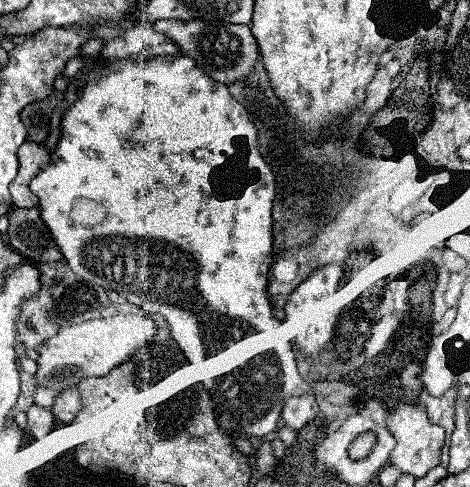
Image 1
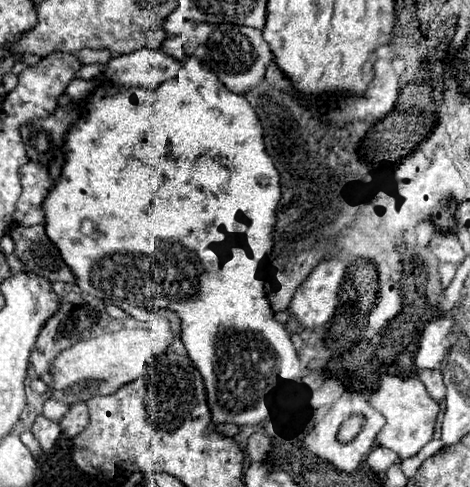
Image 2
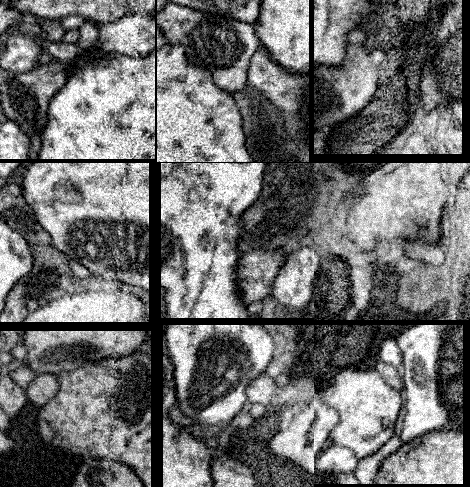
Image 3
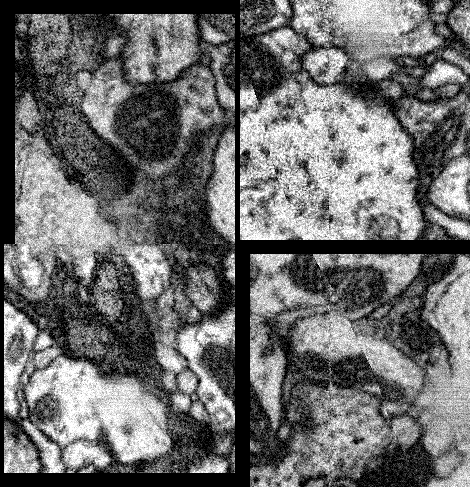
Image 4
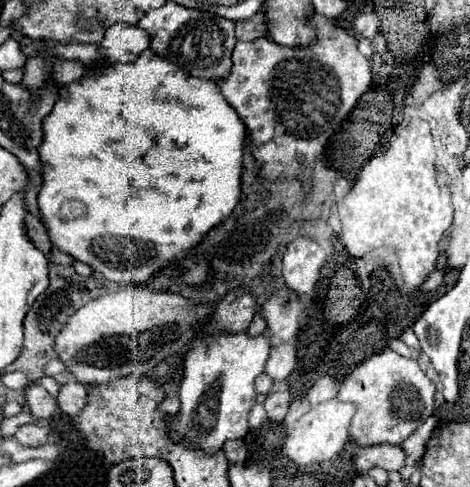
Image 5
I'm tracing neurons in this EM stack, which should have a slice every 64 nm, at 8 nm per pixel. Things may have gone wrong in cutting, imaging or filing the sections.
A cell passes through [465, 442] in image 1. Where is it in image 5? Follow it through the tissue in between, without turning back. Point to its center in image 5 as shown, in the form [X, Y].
[440, 330]

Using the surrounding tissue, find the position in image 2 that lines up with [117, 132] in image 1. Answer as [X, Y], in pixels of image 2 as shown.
[121, 147]

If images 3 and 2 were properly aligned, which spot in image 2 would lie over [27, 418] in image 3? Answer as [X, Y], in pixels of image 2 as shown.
[65, 448]

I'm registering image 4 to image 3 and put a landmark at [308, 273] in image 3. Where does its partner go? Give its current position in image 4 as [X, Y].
[140, 268]

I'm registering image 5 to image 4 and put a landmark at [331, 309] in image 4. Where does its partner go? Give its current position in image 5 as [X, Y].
[130, 292]

